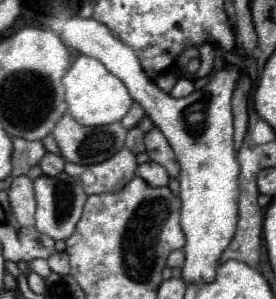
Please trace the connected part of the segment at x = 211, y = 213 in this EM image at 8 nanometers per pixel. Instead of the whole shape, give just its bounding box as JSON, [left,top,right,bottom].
[57,17,239,283]

